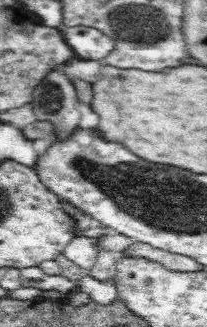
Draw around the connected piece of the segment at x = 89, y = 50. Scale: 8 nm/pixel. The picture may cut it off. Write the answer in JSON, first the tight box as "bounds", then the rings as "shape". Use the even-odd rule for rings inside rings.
{"bounds":[63,25,114,59],"shape":[[[75,25],[74,27],[63,27],[66,33],[66,43],[74,49],[74,53],[82,59],[100,59],[106,57],[114,49],[114,41],[102,31],[86,25]]]}

